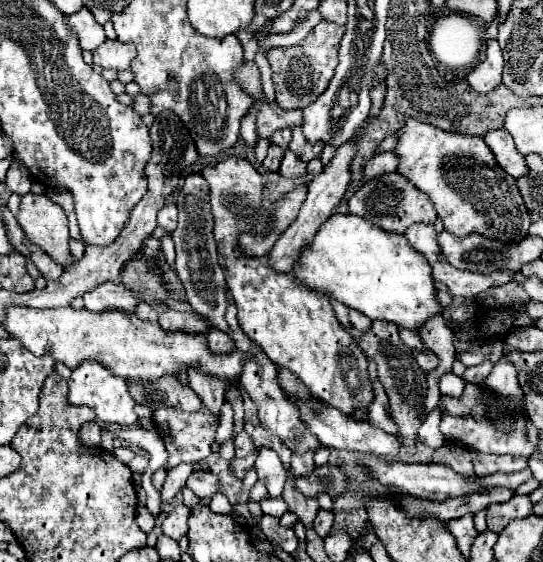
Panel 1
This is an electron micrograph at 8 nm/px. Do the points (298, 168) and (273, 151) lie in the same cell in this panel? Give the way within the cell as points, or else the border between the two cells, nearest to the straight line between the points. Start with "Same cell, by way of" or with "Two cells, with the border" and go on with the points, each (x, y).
Two cells, with the border (279, 172), (285, 151)

